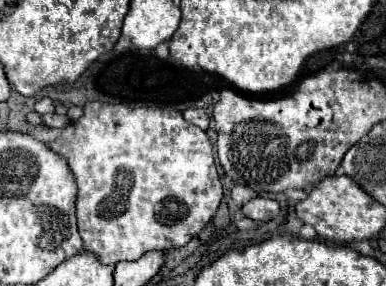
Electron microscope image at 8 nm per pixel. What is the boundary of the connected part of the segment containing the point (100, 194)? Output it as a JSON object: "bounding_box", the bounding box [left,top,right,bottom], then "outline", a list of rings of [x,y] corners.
{"bounding_box":[25,102,223,266],"outline":[[[89,102],[85,114],[65,128],[33,128],[27,122],[25,132],[45,142],[61,154],[77,180],[77,220],[83,238],[83,250],[99,256],[103,264],[115,266],[123,260],[139,260],[145,252],[171,252],[183,248],[213,218],[223,188],[215,168],[209,136],[189,124],[179,110],[165,106],[127,106],[111,102]]]}

